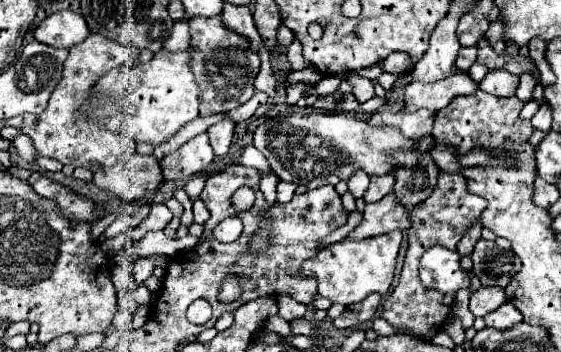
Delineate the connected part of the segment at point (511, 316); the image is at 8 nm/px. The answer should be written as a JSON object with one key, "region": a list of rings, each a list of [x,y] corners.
{"region":[[[507,301],[505,305],[501,305],[497,311],[489,313],[489,315],[485,317],[487,327],[493,327],[493,329],[499,329],[499,331],[509,329],[509,327],[521,323],[521,321],[523,321],[523,317],[521,317],[519,309],[515,309],[509,301]]]}

